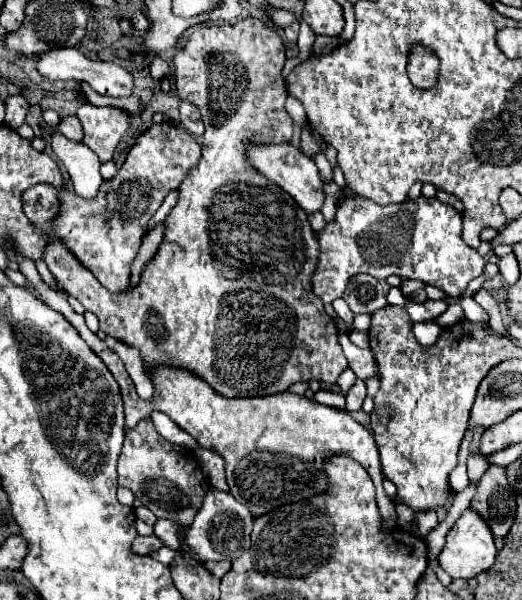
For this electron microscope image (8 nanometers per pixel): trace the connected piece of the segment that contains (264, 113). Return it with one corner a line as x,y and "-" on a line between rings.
252,17
248,19
242,19
234,25
214,25
214,27
200,27
192,33
192,37
188,39
186,47
180,47
176,49
176,57
174,57
174,63
176,63
176,89
178,89
178,95
184,99
184,101
190,101
194,103
200,113
202,113
202,121
206,125
206,131
200,139
202,143
202,155
200,155
200,161
196,167
192,167
184,181
180,183
178,187
178,203
176,207
168,213
168,217
164,219
164,239
158,247
158,251
154,253
154,257
146,263
144,271
142,271
142,277
140,277
140,283
118,295
118,293
110,293
106,287
100,285
100,282
72,255
72,251
64,245
62,239
54,237
52,233
52,221
60,209
60,199
58,199
58,191
48,185
48,183
40,183
40,185
34,185
30,189
26,189
22,193
22,209
24,209
24,215
30,219
30,223
44,235
48,235
48,243
46,243
46,249
44,249
44,255
42,255
42,261
48,265
48,269
52,271
52,275
56,277
56,281
60,283
60,287
64,287
64,291
72,297
76,297
88,311
92,311
98,319
100,319
100,329
106,333
106,335
112,335
112,337
118,337
122,339
124,343
130,343
134,347
140,349
142,357
144,357
144,363
146,367
152,367
152,365
174,365
174,367
184,367
184,369
192,369
196,375
200,375
204,381
208,381
220,395
224,397
258,397
258,395
272,395
272,393
282,393
286,391
290,385
298,383
298,381
310,381
310,379
316,379
316,381
322,381
322,383
336,383
336,379
340,377
342,371
346,371
348,367
348,361
342,353
342,347
340,347
340,341
338,341
338,327
334,323
334,319
324,311
324,303
320,303
320,299
316,299
314,291
312,291
312,275
318,267
318,255
320,255
320,247
318,247
318,239
308,223
308,215
298,207
298,203
288,195
284,193
276,183
272,183
270,179
262,177
256,169
252,169
252,165
248,163
246,159
246,149
250,145
276,145
276,143
290,143
290,139
293,136
294,124
292,119
288,117
286,109
284,109
284,101
286,101
286,81
282,77
282,69
284,69
284,63
286,63
286,55
284,55
284,43
282,43
282,37
266,27
262,21
256,21

